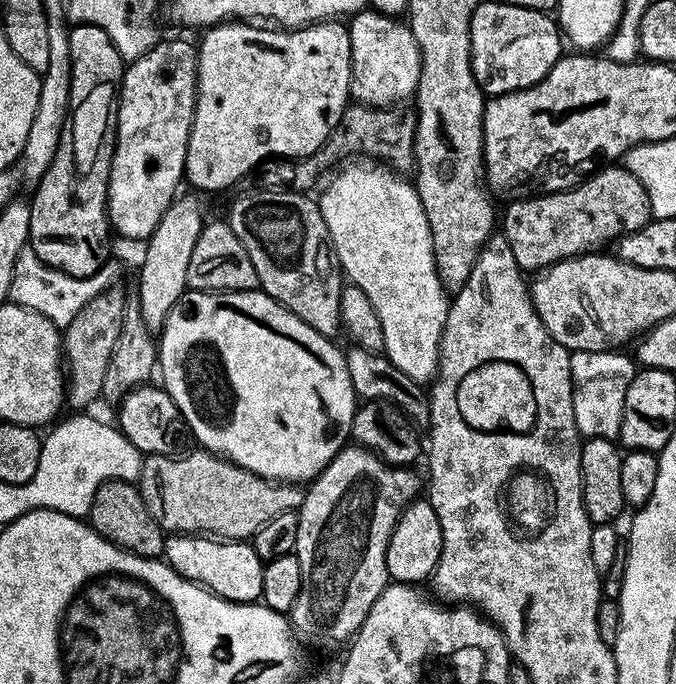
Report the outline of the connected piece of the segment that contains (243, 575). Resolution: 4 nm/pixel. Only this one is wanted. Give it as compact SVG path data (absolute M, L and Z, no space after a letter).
M172 534L164 541L163 559L184 580L201 584L224 600L235 604L250 604L260 600L265 561L258 558L251 543L199 534Z

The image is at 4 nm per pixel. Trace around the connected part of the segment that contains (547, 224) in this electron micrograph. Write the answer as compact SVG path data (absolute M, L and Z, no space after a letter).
M623 166L601 167L564 192L528 194L511 202L502 212L502 235L514 250L518 266L528 274L539 273L569 256L595 253L603 244L611 245L652 220L650 198L646 198L642 182Z

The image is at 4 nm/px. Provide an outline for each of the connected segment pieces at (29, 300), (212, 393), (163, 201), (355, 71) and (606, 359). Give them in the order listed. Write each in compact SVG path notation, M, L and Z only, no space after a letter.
M25 248L19 252L18 260L15 262L14 277L8 291L9 301L32 309L47 317L57 327L65 328L98 293L104 292L115 281L113 279L119 272L115 261L110 260L94 274L84 279L74 278L56 268L47 268L31 248Z
M189 290L185 292L183 298L179 300L178 303L170 310L170 314L166 318L164 327L160 329L158 333L158 376L161 376L164 381L162 381L162 387L164 391L170 394L170 398L176 404L176 410L181 421L184 420L188 423L188 428L192 431L192 436L197 440L199 447L201 449L207 450L209 452L216 453L217 456L222 456L224 459L230 461L232 464L237 464L240 468L245 468L250 470L254 474L258 474L263 480L271 480L273 482L287 482L290 484L303 485L305 482L311 482L319 476L320 471L330 461L335 458L337 452L341 448L345 447L349 443L352 434L352 419L356 413L358 407L358 397L354 386L350 382L350 370L348 369L348 357L343 351L339 352L338 349L332 345L333 341L329 337L318 334L318 330L314 330L310 326L306 326L306 322L302 322L302 318L298 318L290 310L286 310L277 302L274 298L270 298L262 291L255 292L198 292L195 290Z
M164 40L161 44L153 43L148 51L141 54L137 60L131 61L124 69L124 81L120 87L120 109L118 110L118 122L116 123L116 149L110 166L110 178L108 179L108 222L114 229L117 237L125 236L128 240L147 241L152 232L160 225L162 214L177 199L181 191L180 180L185 179L184 167L186 166L186 146L190 142L190 126L194 122L194 110L196 109L196 53L197 45L188 40Z
M365 10L355 13L347 25L352 63L351 99L358 104L369 104L372 108L386 108L411 101L416 95L420 77L420 51L407 23L384 12Z
M620 350L610 352L574 352L570 355L570 374L572 375L572 393L574 394L574 422L578 426L581 437L593 440L606 438L616 440L622 426L622 410L626 406L626 390L630 390L630 382L635 378L638 365L631 355L623 356Z

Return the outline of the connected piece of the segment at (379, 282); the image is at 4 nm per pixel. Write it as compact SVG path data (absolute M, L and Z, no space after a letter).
M352 162L344 167L341 167L339 171L331 177L333 180L330 181L328 185L326 185L327 183L323 185L323 188L325 187L324 193L318 196L320 213L326 222L330 247L334 253L335 259L338 261L339 267L342 269L343 275L347 277L351 283L357 284L362 290L362 294L366 294L366 298L370 298L370 306L374 306L374 314L378 314L378 322L382 322L382 338L384 339L383 355L387 356L390 362L394 362L394 366L398 366L398 370L402 370L402 374L406 374L410 379L415 380L416 383L421 386L427 385L429 381L437 375L440 367L440 339L442 338L442 330L446 326L446 314L448 313L450 296L440 280L440 275L436 269L434 242L430 234L430 222L426 222L426 210L418 198L415 183L408 181L407 184L407 182L404 181L407 179L391 167L385 166L380 162Z

